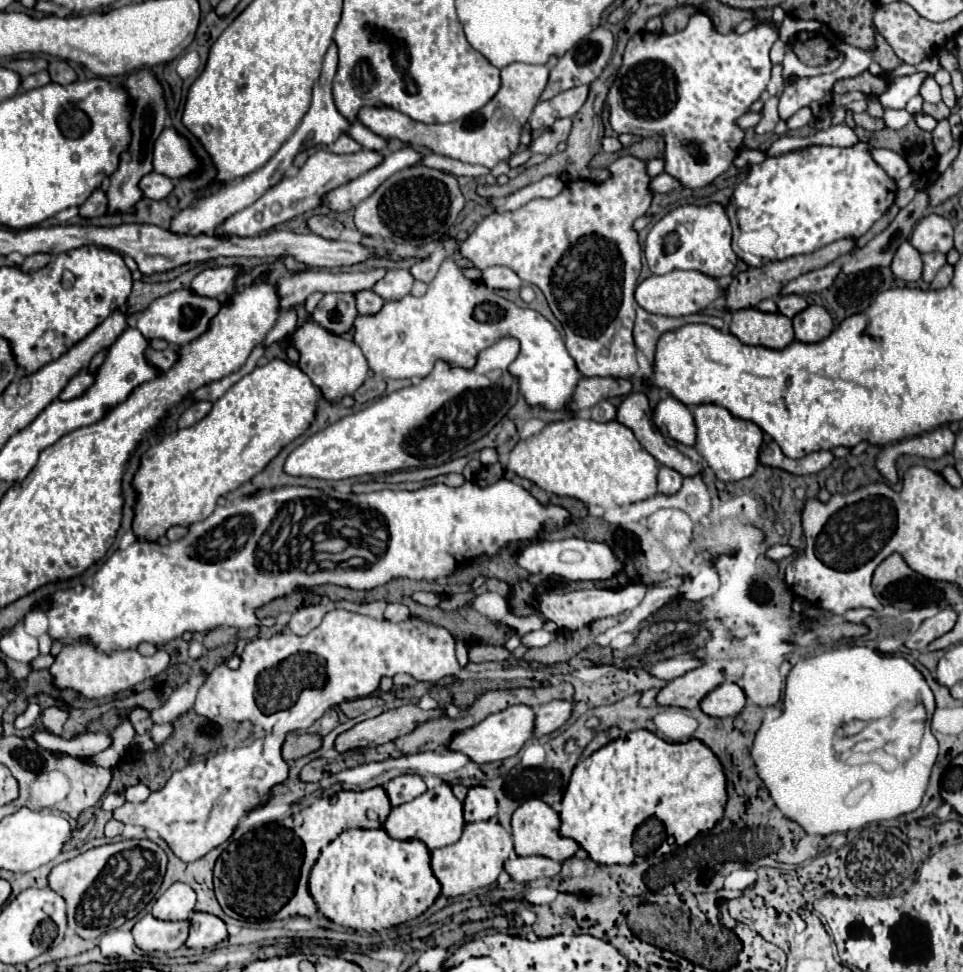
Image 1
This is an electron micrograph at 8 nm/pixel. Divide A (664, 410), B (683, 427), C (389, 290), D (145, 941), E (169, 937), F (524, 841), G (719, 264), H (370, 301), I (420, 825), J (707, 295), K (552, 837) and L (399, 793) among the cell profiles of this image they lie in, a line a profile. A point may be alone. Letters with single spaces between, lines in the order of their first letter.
A B
C
D E
F K
G
H
I
J
L

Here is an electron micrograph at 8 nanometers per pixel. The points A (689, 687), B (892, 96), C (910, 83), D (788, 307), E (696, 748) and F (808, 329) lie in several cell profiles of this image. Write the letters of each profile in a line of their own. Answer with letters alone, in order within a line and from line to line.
A
B C
D
E
F

